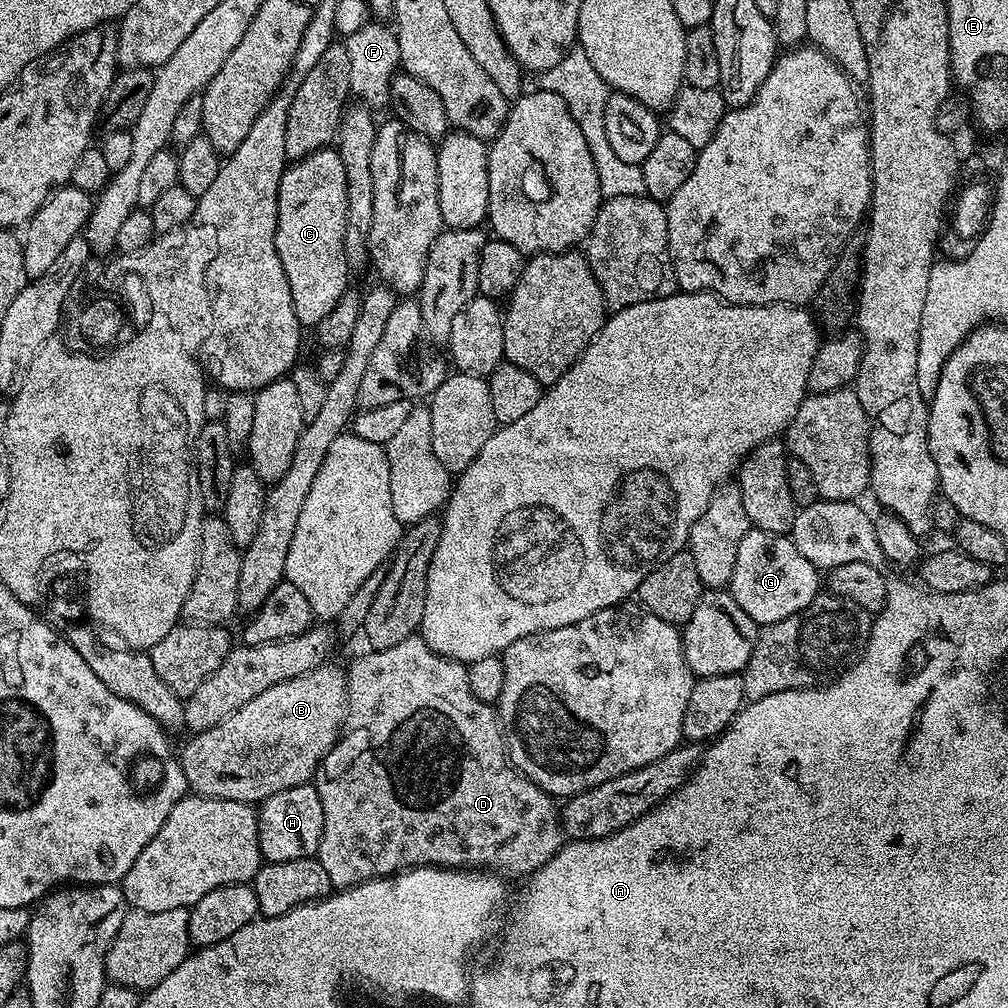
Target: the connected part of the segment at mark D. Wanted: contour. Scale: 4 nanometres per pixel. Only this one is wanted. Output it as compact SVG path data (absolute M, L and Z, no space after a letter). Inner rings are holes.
M417 634L398 642L398 646L368 650L365 656L360 656L352 665L347 665L346 675L348 677L346 727L336 745L322 758L314 777L318 798L322 802L322 842L318 858L322 862L322 867L326 869L326 875L330 877L333 889L356 888L368 880L394 876L398 872L421 866L499 870L501 873L509 872L512 876L524 878L539 870L560 849L560 845L565 843L564 829L560 827L560 813L557 805L552 805L555 804L553 797L534 782L530 782L530 778L523 776L512 765L497 709L474 698L474 690L470 690L468 665L430 650L424 637Z

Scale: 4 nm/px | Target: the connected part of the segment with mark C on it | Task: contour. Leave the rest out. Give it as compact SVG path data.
M335 147L319 148L317 152L289 163L278 186L278 222L276 223L276 249L282 258L282 270L290 282L294 314L302 326L315 326L334 310L337 302L349 291L350 269L346 262L346 170Z

